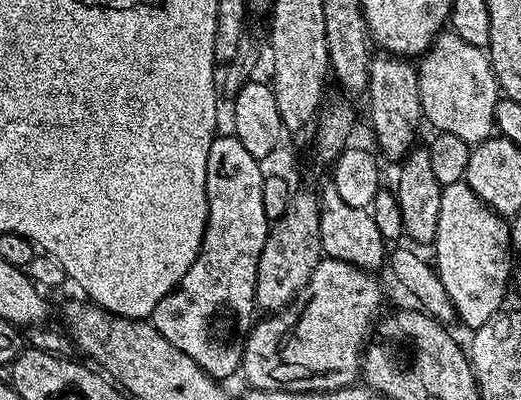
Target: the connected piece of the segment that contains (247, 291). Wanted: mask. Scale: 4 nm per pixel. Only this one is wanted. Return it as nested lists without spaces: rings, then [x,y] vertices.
[[[235,135],[217,136],[210,146],[210,154],[206,158],[206,194],[208,195],[208,221],[206,222],[206,230],[202,238],[202,246],[200,253],[194,258],[194,262],[190,266],[190,270],[186,270],[183,278],[176,283],[176,287],[172,288],[162,298],[162,302],[158,302],[158,306],[154,306],[150,317],[150,323],[156,327],[158,334],[162,334],[162,338],[166,338],[166,342],[170,342],[170,346],[178,346],[178,350],[182,350],[182,354],[190,354],[190,358],[194,358],[194,362],[198,362],[198,366],[202,366],[202,370],[206,370],[206,374],[210,374],[215,380],[228,382],[232,375],[241,371],[244,362],[244,342],[248,339],[248,333],[254,323],[254,315],[257,311],[256,307],[256,275],[258,274],[258,258],[262,254],[262,246],[266,246],[266,238],[268,237],[268,229],[270,222],[266,218],[266,210],[262,207],[262,182],[266,175],[265,169],[262,170],[261,161],[254,158],[254,154],[246,151],[246,146],[242,146],[242,142],[238,142]]]

